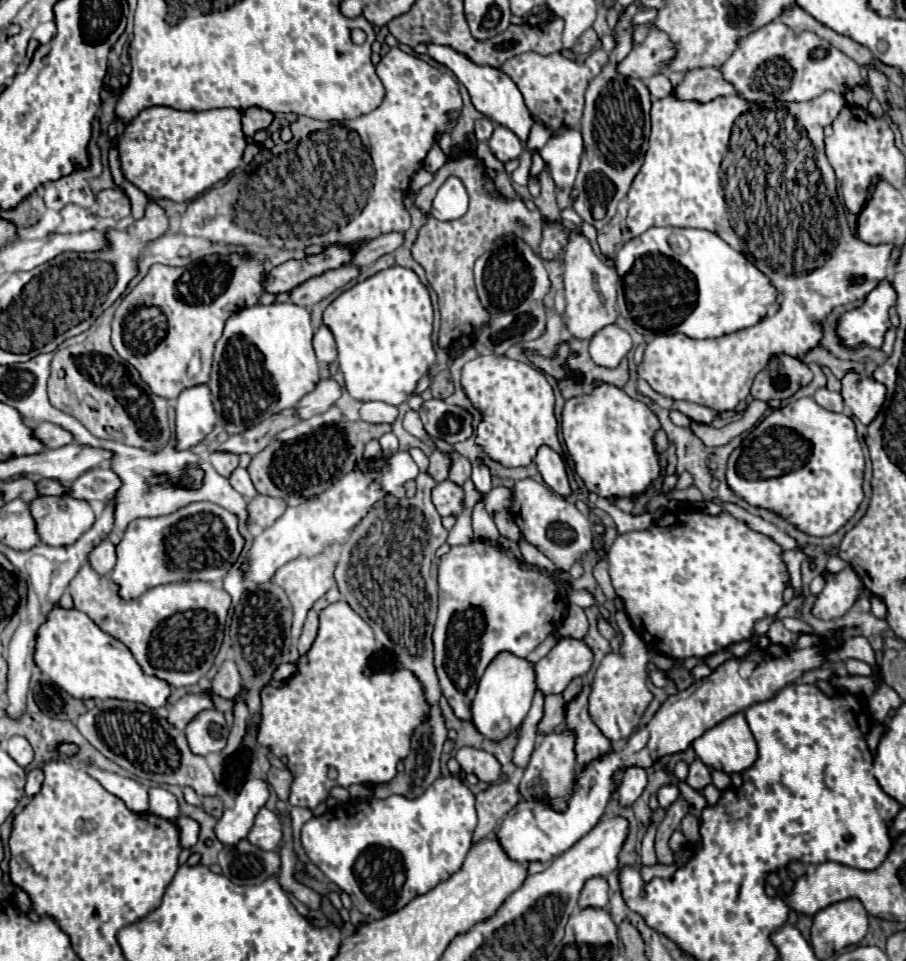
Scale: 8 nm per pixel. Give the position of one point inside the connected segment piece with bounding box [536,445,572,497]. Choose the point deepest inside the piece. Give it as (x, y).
(550, 465)

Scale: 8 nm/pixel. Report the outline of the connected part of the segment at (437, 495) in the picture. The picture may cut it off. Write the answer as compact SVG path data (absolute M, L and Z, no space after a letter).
M442 481L432 489L432 503L442 517L458 515L462 511L462 499L464 499L462 487L458 487L452 481Z

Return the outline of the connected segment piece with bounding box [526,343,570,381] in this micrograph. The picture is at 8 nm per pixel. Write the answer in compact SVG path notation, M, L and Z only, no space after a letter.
M565 343L560 344L556 355L552 358L544 358L531 351L526 351L526 355L532 364L546 374L553 376L556 381L562 381L562 379L566 378L569 374L569 372L562 366L569 356L569 353L570 348Z

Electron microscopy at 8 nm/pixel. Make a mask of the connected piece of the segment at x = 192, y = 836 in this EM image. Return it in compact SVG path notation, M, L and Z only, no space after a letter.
M180 817L176 819L178 821L178 827L180 827L180 841L182 841L182 847L194 847L196 841L198 841L198 831L200 831L200 825L190 819L190 817Z

